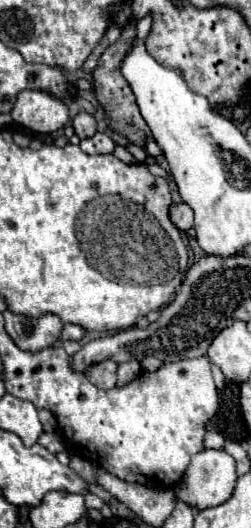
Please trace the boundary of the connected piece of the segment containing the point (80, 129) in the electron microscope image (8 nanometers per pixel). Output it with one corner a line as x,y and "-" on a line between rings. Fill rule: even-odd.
79,112
75,118
73,118
73,128
75,128
75,134
83,140
83,138
91,138
97,128
95,128
95,118
87,112

